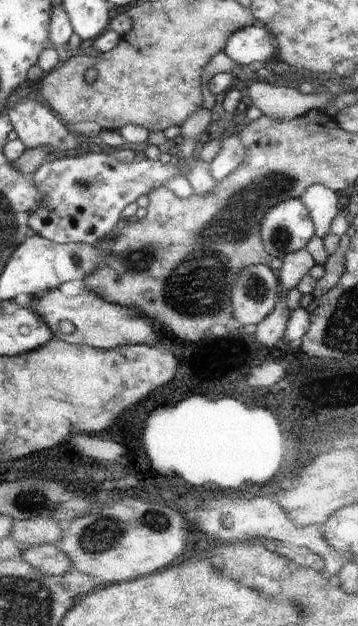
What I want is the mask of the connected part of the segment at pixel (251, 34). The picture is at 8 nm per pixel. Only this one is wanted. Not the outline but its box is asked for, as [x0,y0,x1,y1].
[225,22,275,64]

